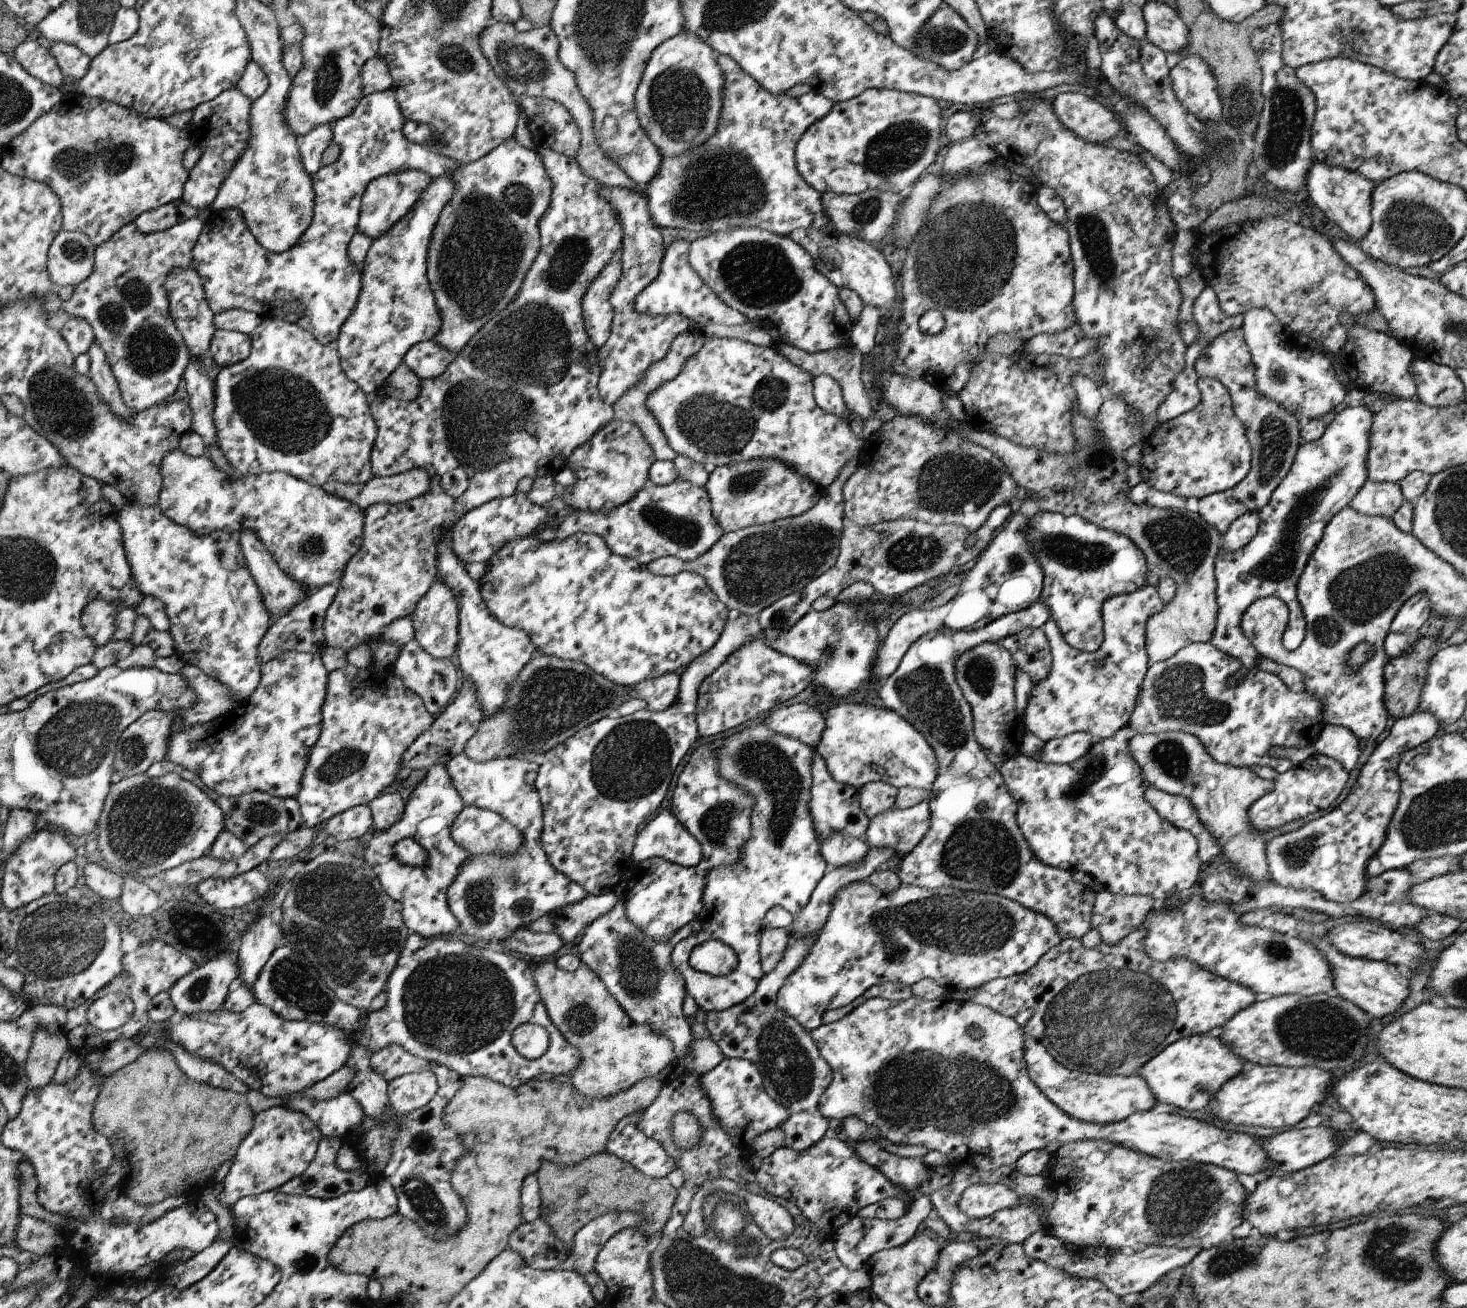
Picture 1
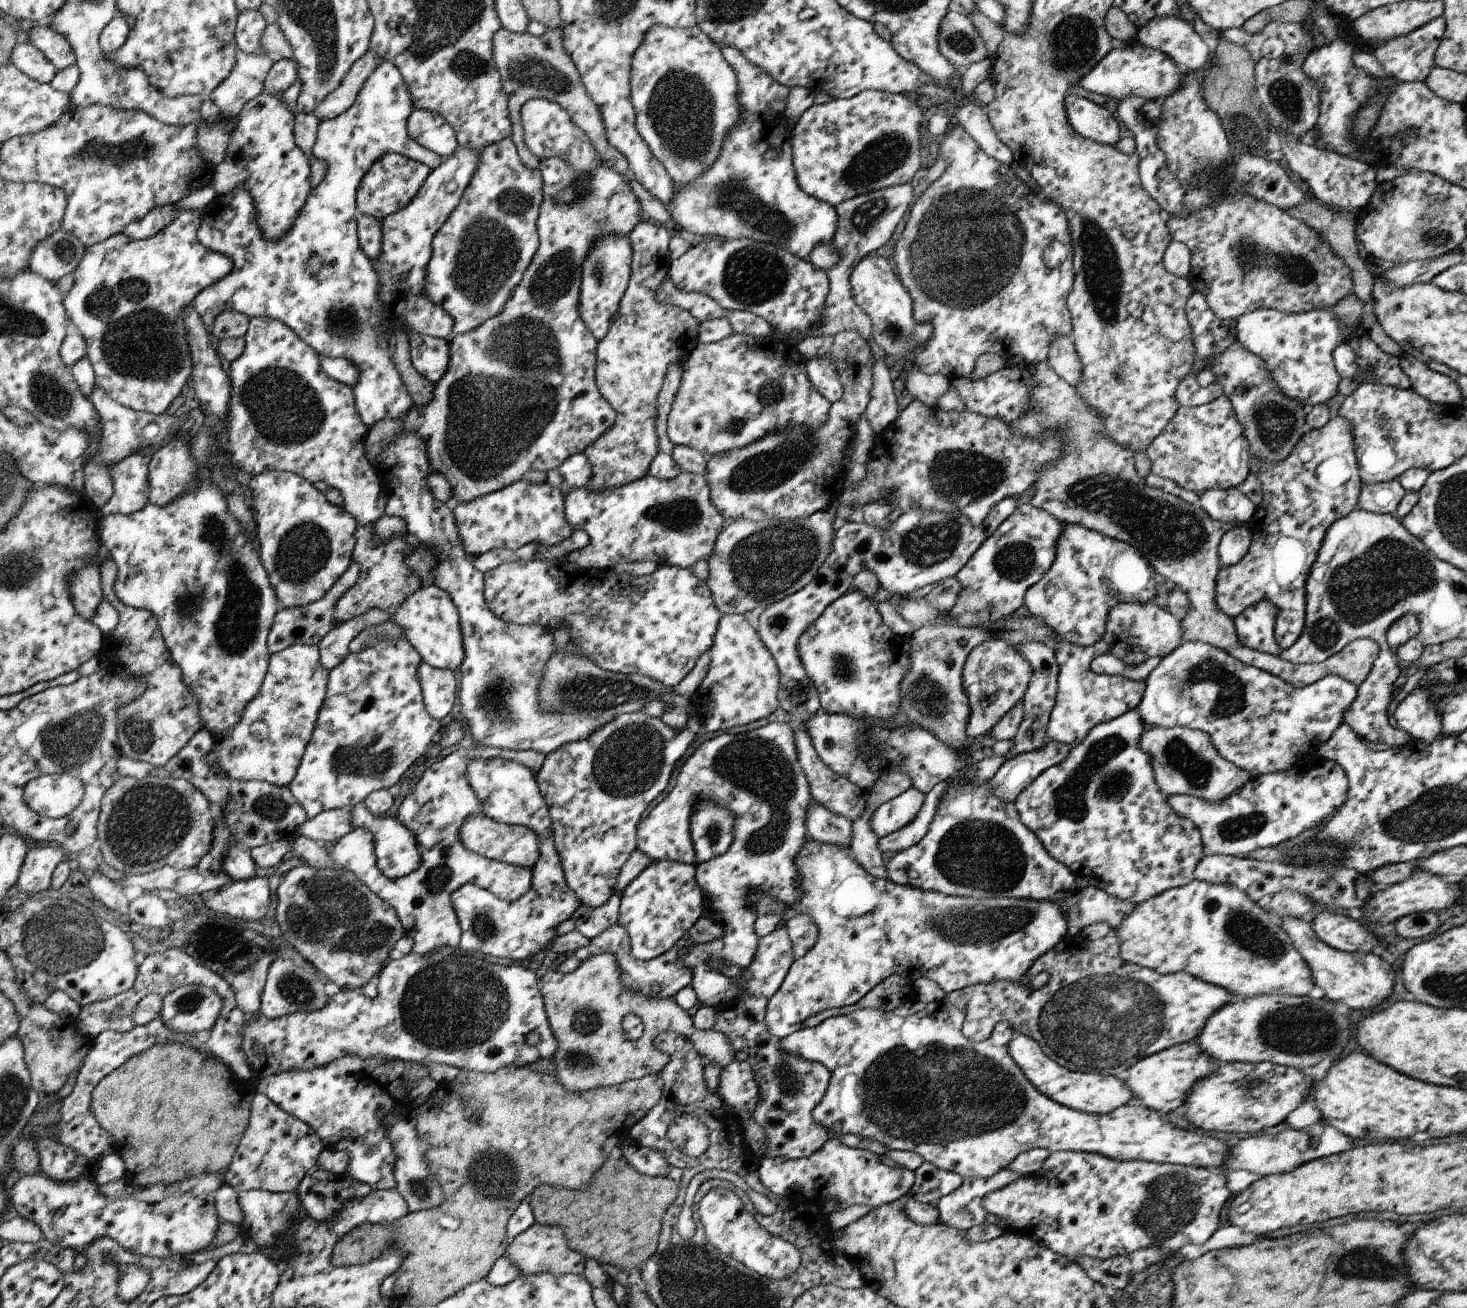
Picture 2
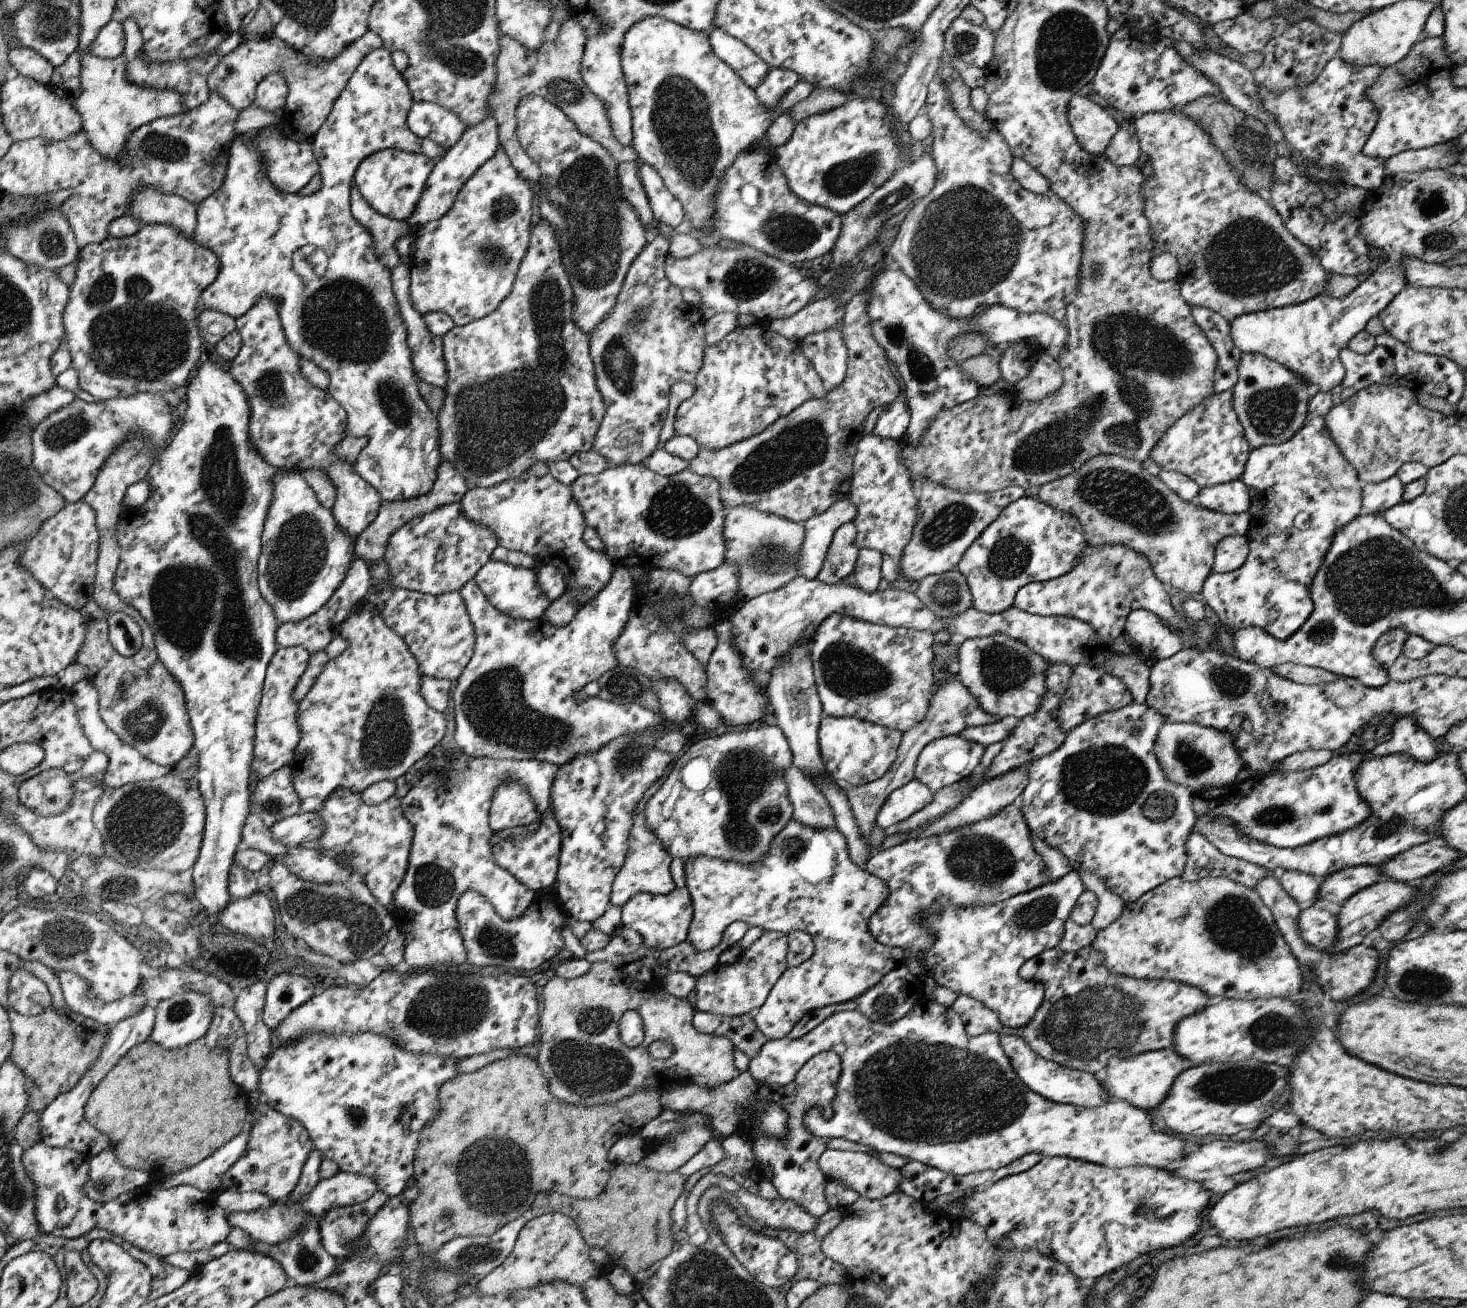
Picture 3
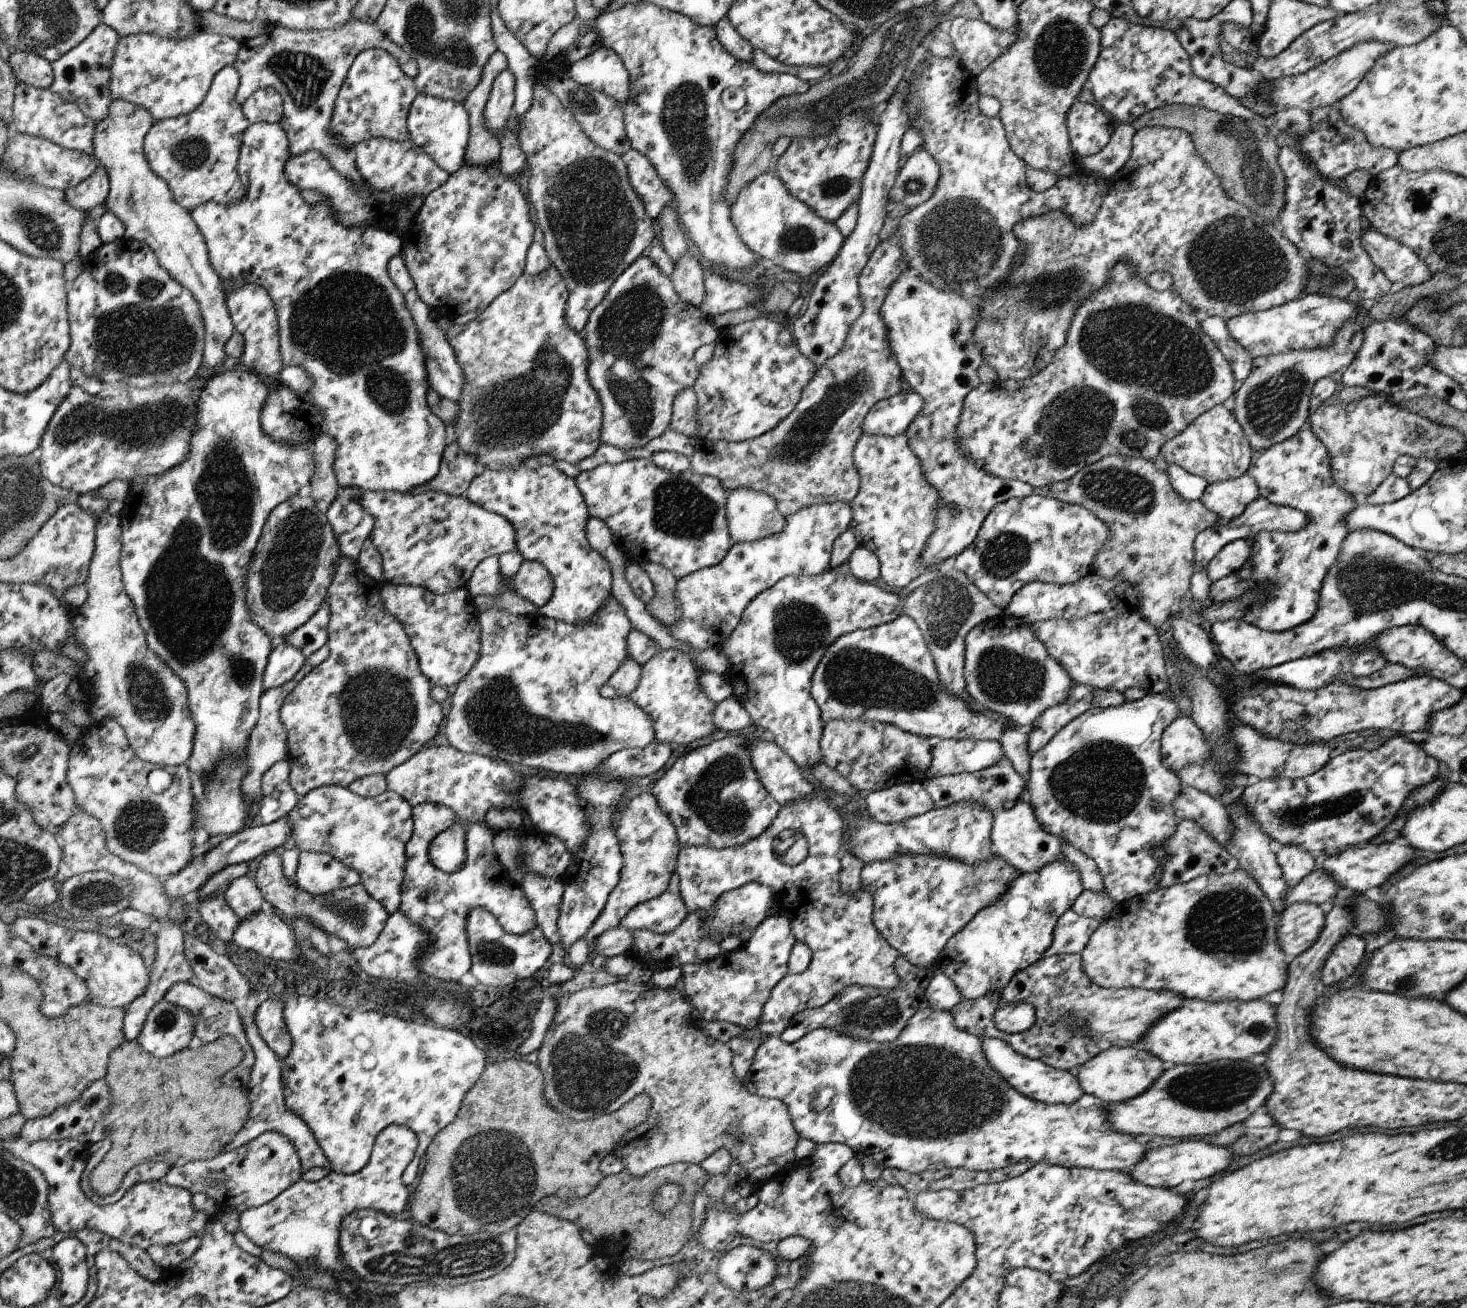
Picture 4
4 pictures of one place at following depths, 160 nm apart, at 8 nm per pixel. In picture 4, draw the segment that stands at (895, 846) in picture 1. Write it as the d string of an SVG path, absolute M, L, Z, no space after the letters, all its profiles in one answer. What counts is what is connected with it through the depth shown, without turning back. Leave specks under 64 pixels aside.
M919 781L895 782L886 789L866 794L864 802L864 808L877 823L898 823L934 808L931 797Z

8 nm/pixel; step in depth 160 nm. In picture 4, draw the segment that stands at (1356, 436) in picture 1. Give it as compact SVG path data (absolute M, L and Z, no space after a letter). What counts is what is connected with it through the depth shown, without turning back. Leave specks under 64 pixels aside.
M1307 427L1286 441L1253 451L1246 473L1255 481L1259 497L1274 505L1297 509L1308 518L1308 523L1295 532L1260 530L1254 533L1248 558L1250 575L1240 579L1233 573L1213 581L1208 600L1221 604L1234 601L1250 589L1264 589L1266 595L1255 599L1241 619L1264 631L1278 633L1294 629L1315 614L1321 581L1348 533L1346 515L1359 500L1333 482L1327 449Z

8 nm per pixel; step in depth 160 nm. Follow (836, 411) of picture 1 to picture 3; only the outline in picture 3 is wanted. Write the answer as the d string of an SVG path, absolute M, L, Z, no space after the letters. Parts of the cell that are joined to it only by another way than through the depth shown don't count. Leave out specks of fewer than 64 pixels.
M838 323L832 329L808 334L799 342L827 392L837 388L846 373L847 353L840 328Z

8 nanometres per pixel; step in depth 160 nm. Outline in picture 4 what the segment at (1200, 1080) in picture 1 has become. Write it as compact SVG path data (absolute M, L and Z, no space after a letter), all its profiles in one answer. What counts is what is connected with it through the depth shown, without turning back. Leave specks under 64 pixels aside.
M1109 1047L1102 1053L1088 1059L1084 1066L1071 1069L1078 1080L1082 1091L1099 1098L1103 1103L1120 1103L1130 1101L1146 1091L1156 1078L1173 1063L1160 1061L1154 1054L1146 1050L1135 1050L1131 1047Z

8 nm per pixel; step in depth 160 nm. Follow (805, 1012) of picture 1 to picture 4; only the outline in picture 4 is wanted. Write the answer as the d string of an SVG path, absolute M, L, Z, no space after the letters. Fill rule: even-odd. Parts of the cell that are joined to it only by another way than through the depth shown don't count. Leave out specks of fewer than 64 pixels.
M814 790L811 797L781 806L778 816L767 830L745 845L721 850L699 845L678 850L673 872L678 876L680 897L688 913L697 913L705 919L706 913L714 908L721 894L739 889L747 883L765 885L772 890L776 903L771 914L784 914L790 918L791 930L796 940L803 941L811 949L812 955L807 968L799 974L789 972L771 989L770 998L755 1026L766 1037L782 1033L789 1026L794 1014L825 1005L840 990L851 985L874 989L894 989L900 986L897 975L891 968L894 955L890 946L883 937L872 932L872 894L863 888L854 890L854 893L839 893L839 873L843 862L839 852L843 846L843 832L844 822L838 799L829 800L821 791ZM1067 859L1053 861L1034 873L1023 873L1010 882L1006 891L991 905L982 908L962 929L952 934L940 950L939 968L951 980L963 999L976 999L998 993L1022 968L1040 959L1051 944L1057 919L1084 891L1076 867ZM1001 1003L993 1011L992 1019L997 1030L1020 1033L1027 1030L1035 1020L1034 1008L1029 1003Z

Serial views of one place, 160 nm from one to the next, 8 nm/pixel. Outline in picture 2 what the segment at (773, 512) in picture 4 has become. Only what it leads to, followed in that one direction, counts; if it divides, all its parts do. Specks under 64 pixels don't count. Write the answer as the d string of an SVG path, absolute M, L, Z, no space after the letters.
M835 500L834 503L811 513L808 517L786 521L753 522L749 519L736 519L725 522L714 542L713 552L706 560L708 573L704 580L713 595L714 605L720 614L743 614L753 608L764 609L807 586L818 574L818 570L831 552L833 540L831 524L838 506L839 502Z

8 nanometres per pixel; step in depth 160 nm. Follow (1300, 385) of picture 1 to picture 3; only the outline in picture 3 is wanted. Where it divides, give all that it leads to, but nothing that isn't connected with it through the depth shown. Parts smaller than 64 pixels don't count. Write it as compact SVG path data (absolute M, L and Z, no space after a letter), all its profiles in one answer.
M1389 257L1381 262L1377 268L1343 298L1330 297L1325 292L1319 293L1308 301L1289 306L1260 310L1254 313L1242 314L1230 322L1230 337L1232 343L1241 352L1259 353L1264 357L1278 362L1285 369L1296 374L1301 381L1316 384L1318 392L1327 393L1333 386L1337 386L1344 377L1344 368L1338 359L1339 351L1348 345L1349 340L1365 328L1365 323L1371 316L1379 314L1384 306L1404 288L1406 276L1404 264L1397 257Z

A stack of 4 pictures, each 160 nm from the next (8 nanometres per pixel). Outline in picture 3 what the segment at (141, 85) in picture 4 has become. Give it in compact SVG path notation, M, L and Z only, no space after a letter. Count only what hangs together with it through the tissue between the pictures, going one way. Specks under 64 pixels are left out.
M126 18L122 22L122 29L125 31L125 48L122 50L122 54L127 61L126 77L128 81L139 86L145 85L152 89L177 91L182 96L182 101L187 109L202 106L208 100L210 92L206 83L207 76L209 76L214 66L218 64L220 58L230 53L243 40L242 34L230 32L226 40L211 55L203 59L190 59L189 61L180 59L174 63L151 63L142 58L142 35L135 21L132 18Z

